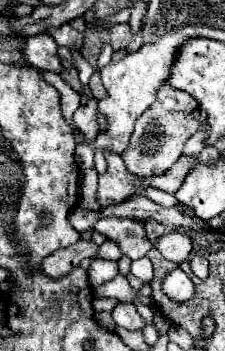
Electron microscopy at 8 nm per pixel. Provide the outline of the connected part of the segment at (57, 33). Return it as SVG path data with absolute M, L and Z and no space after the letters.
M64 24L64 26L60 26L60 28L50 28L48 30L48 34L60 44L60 46L66 46L66 48L74 48L74 34L70 32L72 28L70 28L70 24Z

